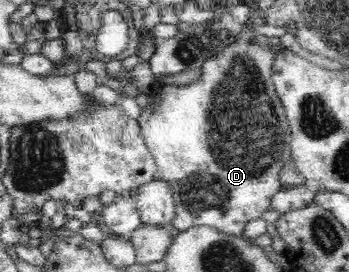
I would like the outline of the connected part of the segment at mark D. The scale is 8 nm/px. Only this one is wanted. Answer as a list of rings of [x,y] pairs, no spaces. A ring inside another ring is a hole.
[[[244,39],[235,40],[223,48],[215,48],[212,56],[207,57],[207,60],[201,66],[201,76],[189,84],[176,86],[175,84],[158,84],[154,83],[152,93],[149,94],[149,100],[145,108],[142,108],[142,113],[138,118],[139,128],[143,133],[143,140],[147,145],[147,150],[151,153],[155,161],[155,178],[167,182],[171,187],[173,198],[175,199],[176,215],[172,220],[172,224],[183,231],[194,226],[204,226],[215,229],[224,235],[230,237],[241,237],[245,226],[262,216],[263,212],[268,210],[269,200],[283,186],[279,184],[279,170],[285,162],[289,161],[291,147],[289,146],[290,126],[282,100],[277,94],[272,74],[274,71],[274,62],[277,54],[273,52],[270,45],[252,44]]]

